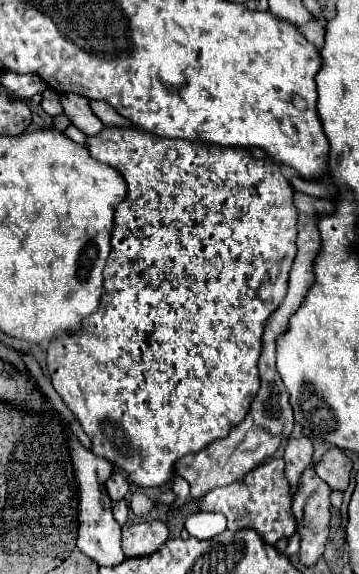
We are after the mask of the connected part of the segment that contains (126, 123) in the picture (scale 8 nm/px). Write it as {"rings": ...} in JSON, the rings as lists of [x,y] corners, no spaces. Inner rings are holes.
{"rings":[[[89,100],[89,106],[105,126],[133,127],[133,124],[128,119],[120,116],[104,101]]]}

